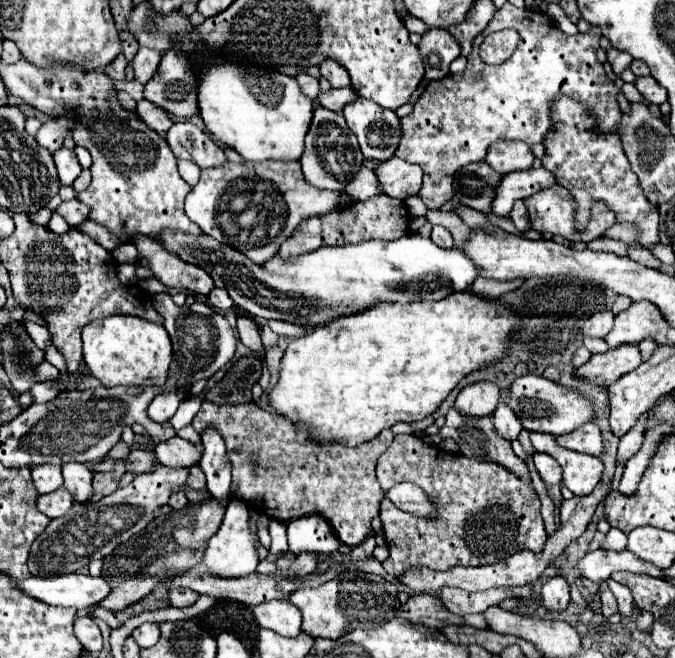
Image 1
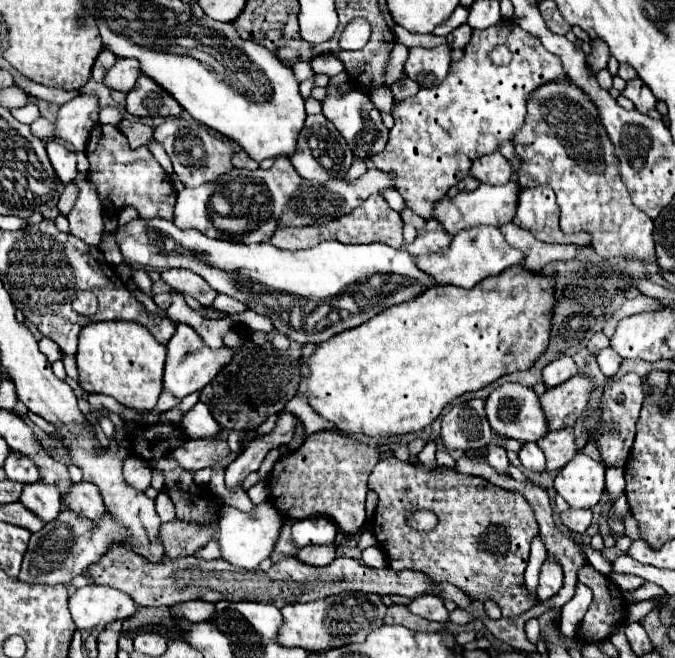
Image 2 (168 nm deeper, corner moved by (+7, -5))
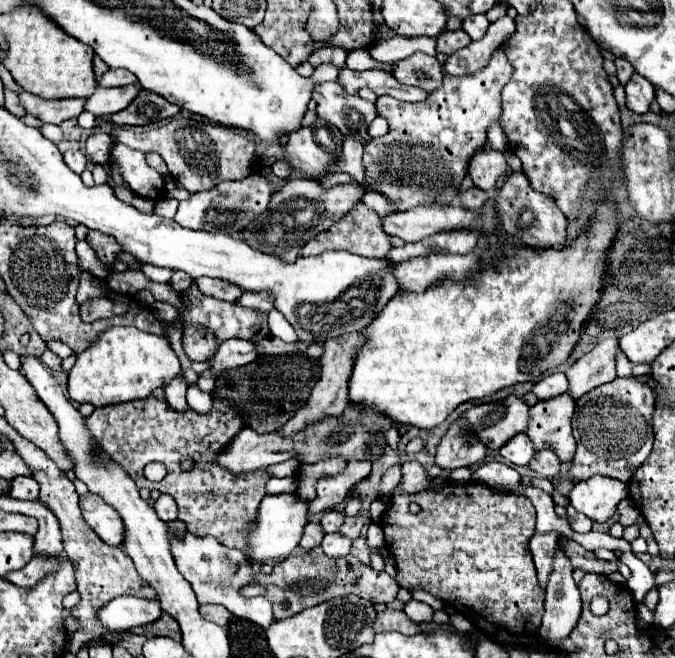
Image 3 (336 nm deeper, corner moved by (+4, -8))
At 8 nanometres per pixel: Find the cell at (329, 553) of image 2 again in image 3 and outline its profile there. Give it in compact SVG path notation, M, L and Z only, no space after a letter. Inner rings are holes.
M335 532L335 534L325 534L325 536L323 536L323 542L321 542L321 548L323 548L323 552L325 552L327 556L339 558L339 556L349 554L349 550L351 550L351 540L349 540L347 536L339 534L339 532Z

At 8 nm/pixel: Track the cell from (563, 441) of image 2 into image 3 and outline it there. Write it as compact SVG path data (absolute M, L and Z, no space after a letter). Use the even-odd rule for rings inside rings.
M549 448L539 450L535 454L535 460L529 462L529 468L535 470L541 478L553 478L553 476L557 476L559 474L559 466L561 466L559 456L555 456L555 452L551 452Z

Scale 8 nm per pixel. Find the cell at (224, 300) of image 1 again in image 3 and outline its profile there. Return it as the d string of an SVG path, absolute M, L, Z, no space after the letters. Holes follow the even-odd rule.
M247 292L247 294L243 294L235 304L241 304L243 308L259 310L259 312L269 312L269 310L273 310L273 298L271 298L269 294L253 294L253 292Z

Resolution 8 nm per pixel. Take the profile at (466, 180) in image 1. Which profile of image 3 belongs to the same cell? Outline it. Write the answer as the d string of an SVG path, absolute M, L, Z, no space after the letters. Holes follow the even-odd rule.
M475 186L461 194L461 204L463 204L465 208L471 208L471 210L479 208L485 200L487 200L487 192L485 192L485 190L479 190L479 188L475 188Z

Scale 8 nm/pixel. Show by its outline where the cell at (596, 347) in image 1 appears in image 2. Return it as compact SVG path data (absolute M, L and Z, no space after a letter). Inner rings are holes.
M606 347L606 349L602 349L602 351L596 355L596 361L598 361L602 373L604 373L606 377L612 377L612 375L620 369L620 363L622 363L624 359L622 359L618 353L614 353L610 347Z

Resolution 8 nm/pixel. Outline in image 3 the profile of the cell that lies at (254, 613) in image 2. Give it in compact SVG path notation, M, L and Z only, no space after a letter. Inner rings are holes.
M169 532L171 538L171 552L175 558L175 564L179 568L179 572L183 574L185 580L189 580L189 584L193 586L199 604L211 602L211 604L221 604L225 606L231 614L235 614L237 618L245 618L251 620L255 624L259 624L261 628L269 628L273 624L273 609L269 600L255 596L255 598L243 598L239 594L239 590L249 584L251 580L251 564L247 562L245 554L241 550L231 550L223 544L219 544L215 538L199 538L193 534L185 534L183 538L175 538L173 532Z

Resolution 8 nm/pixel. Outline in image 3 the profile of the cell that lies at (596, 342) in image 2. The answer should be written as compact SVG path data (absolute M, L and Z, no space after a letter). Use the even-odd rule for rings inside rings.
M609 338L599 342L591 352L587 352L583 358L579 358L573 366L567 368L569 392L573 398L579 398L589 390L617 378L615 352L617 352L617 340Z

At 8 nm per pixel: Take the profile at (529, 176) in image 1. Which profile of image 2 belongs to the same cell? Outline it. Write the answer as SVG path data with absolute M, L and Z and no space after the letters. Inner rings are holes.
M508 181L506 185L480 185L472 193L458 193L454 197L440 197L434 203L434 219L442 225L442 229L450 235L456 235L460 231L472 229L476 225L492 225L492 227L502 227L512 221L518 205L518 183Z

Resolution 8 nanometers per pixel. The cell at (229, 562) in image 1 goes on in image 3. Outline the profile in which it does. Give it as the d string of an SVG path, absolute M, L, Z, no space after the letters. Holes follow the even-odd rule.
M275 494L265 496L259 504L257 518L251 526L243 528L243 536L247 540L245 556L251 564L263 564L265 560L279 560L289 556L303 534L303 526L307 524L307 502L301 502L295 494Z

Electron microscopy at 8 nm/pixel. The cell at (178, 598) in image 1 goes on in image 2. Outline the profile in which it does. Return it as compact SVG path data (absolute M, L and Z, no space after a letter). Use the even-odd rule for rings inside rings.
M188 601L172 605L170 609L172 613L180 611L188 621L208 621L214 615L214 603L204 603L204 601Z

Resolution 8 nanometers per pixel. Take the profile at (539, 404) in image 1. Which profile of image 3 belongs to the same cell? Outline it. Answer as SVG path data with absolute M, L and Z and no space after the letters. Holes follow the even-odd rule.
M507 396L499 402L477 404L465 412L469 424L477 432L477 436L487 444L491 450L499 450L511 436L517 436L527 430L529 422L529 406L523 402L521 396Z

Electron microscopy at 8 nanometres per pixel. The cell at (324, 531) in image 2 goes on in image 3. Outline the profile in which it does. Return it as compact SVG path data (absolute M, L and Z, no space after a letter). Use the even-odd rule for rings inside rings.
M327 510L325 514L323 514L323 518L319 520L319 524L321 524L321 528L323 528L323 532L325 534L329 534L329 532L339 532L339 528L341 528L341 524L343 524L343 514L341 512L337 512L337 510Z

